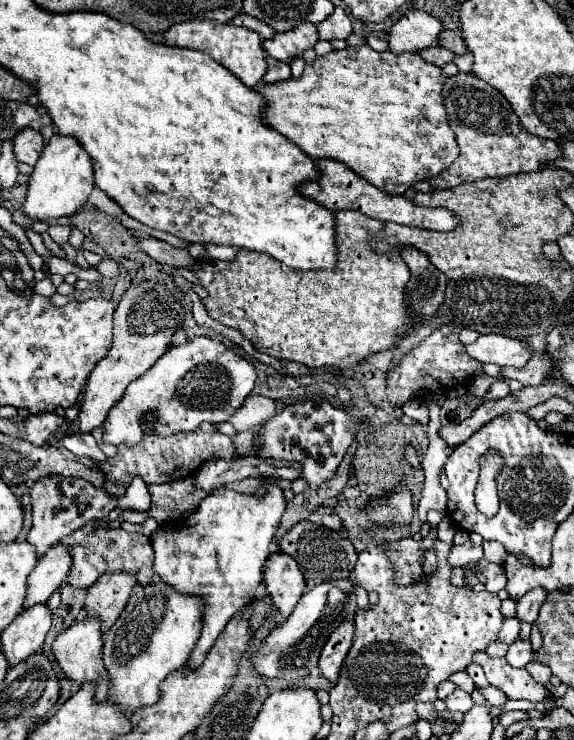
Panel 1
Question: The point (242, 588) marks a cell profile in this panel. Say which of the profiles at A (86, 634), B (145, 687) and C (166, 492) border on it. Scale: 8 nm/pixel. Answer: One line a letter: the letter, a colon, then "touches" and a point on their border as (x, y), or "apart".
A: apart
B: touches (200, 616)
C: touches (187, 515)

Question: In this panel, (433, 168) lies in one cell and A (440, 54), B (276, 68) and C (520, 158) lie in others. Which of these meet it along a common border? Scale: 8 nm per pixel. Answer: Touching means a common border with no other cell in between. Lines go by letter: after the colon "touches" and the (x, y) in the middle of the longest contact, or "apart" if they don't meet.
A: touches (428, 62)
B: touches (276, 81)
C: touches (450, 129)

